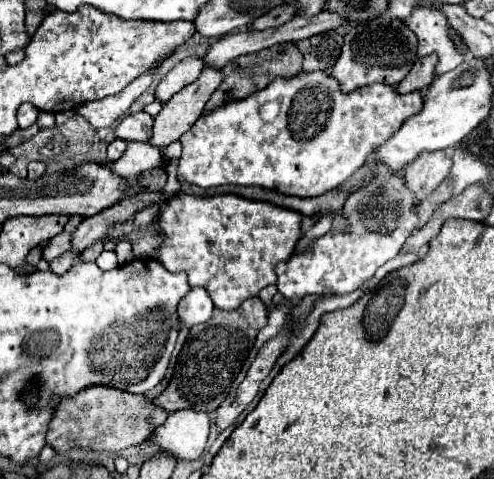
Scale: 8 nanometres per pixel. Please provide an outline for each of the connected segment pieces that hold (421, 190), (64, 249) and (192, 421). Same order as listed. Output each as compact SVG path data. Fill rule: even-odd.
M437 150L419 154L419 158L415 158L415 162L405 168L407 188L417 196L417 202L431 194L449 176L451 164L453 162L445 154L445 150Z
M61 232L61 234L53 236L53 238L45 244L45 248L43 248L43 258L45 258L47 262L53 262L55 258L67 254L69 250L71 250L71 234Z
M195 410L171 412L165 424L157 426L147 442L157 450L171 454L179 462L197 460L207 444L209 436L209 414Z

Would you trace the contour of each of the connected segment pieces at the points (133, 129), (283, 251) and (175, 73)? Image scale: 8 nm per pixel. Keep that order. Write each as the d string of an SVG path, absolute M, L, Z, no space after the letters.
M137 112L137 114L129 114L121 120L121 124L117 126L115 134L121 140L149 140L151 138L151 128L153 128L153 118L147 112Z
M179 194L161 208L159 226L163 232L163 244L159 250L159 262L169 272L187 272L191 286L203 286L215 308L235 310L241 302L255 298L265 286L275 284L275 264L287 260L295 252L295 244L301 238L301 218L297 210L281 208L269 202L255 202L235 194L217 194L211 198Z
M187 56L183 58L157 86L155 98L159 102L167 102L173 94L177 94L183 86L195 82L203 70L203 60L199 56Z

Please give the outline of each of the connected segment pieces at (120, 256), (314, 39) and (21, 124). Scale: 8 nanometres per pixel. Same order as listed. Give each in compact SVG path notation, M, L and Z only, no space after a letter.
M117 240L117 244L115 244L115 250L113 250L115 254L117 254L117 260L119 260L119 264L123 266L123 264L129 264L129 262L133 262L135 260L135 256L133 256L133 250L131 250L131 244L127 242L127 240Z
M335 30L311 36L307 40L297 42L297 48L303 52L303 70L331 70L331 66L339 60L343 36Z
M21 104L17 111L18 127L20 129L29 128L37 120L37 116L39 116L39 110L33 104Z

